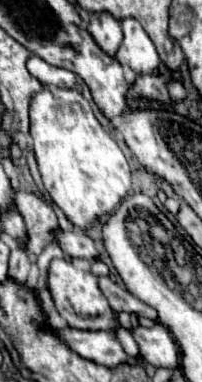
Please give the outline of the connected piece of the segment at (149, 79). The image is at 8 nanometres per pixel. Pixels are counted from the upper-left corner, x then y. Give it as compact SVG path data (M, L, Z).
M161 67L159 75L139 75L137 81L133 83L133 89L131 89L129 95L167 103L167 101L171 101L169 93L167 93L167 87L165 87L169 79L171 79L171 75L165 67Z

